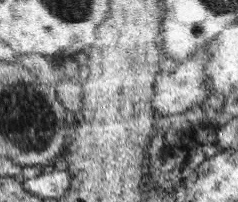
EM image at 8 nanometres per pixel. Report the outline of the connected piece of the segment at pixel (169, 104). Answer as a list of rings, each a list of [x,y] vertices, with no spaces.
[[[206,53],[203,55],[191,55],[184,62],[177,63],[173,73],[160,72],[154,80],[154,98],[152,105],[159,120],[166,120],[171,115],[186,113],[192,106],[202,104],[210,95],[211,91],[206,86]]]

